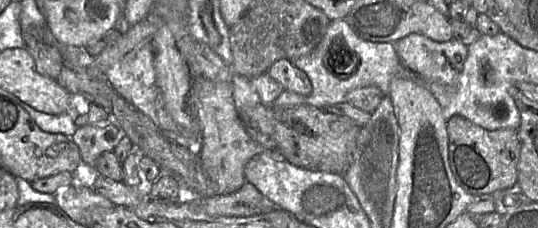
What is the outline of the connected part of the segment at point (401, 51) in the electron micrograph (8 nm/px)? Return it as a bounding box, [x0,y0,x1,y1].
[394,33,468,88]

